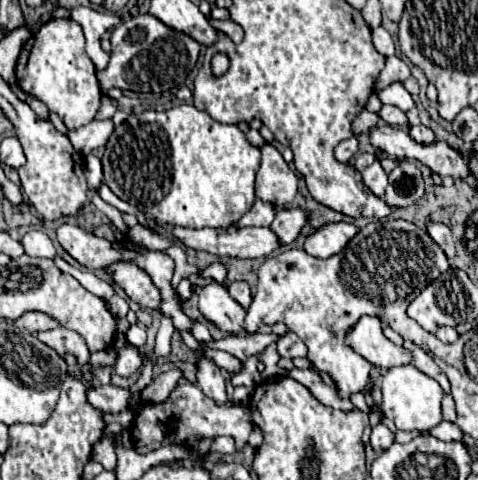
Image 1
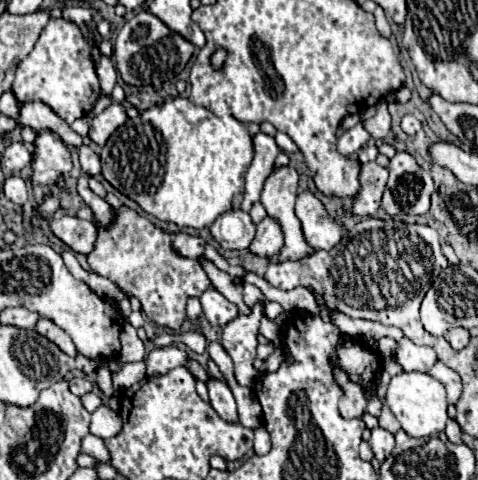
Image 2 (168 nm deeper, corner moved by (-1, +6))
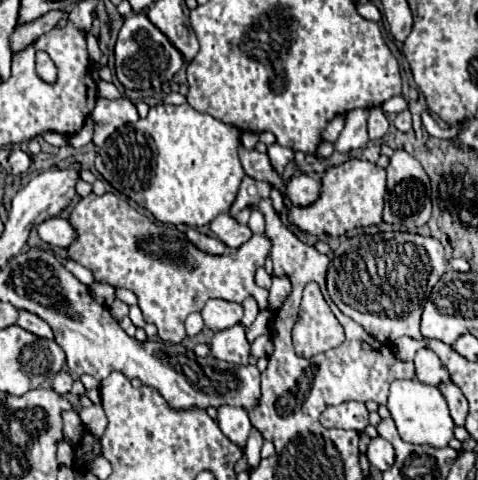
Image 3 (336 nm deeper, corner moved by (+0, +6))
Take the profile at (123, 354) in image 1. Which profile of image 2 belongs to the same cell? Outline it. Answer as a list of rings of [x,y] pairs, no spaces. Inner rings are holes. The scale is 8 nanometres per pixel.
[[[130,324],[122,326],[122,334],[120,334],[120,342],[122,342],[122,350],[120,350],[120,362],[140,362],[146,352],[144,352],[144,344],[136,334],[136,328]]]

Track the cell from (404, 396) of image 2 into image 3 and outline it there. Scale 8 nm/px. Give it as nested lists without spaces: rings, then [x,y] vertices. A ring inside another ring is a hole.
[[[395,380],[391,382],[387,408],[397,424],[399,436],[409,444],[427,444],[433,448],[443,448],[453,438],[455,422],[449,416],[449,408],[443,394],[435,386],[427,386],[419,380]]]

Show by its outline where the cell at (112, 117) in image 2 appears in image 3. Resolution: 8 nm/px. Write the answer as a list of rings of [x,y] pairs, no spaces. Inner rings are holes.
[[[99,98],[93,110],[93,120],[95,120],[93,144],[101,146],[119,126],[127,122],[137,122],[139,114],[135,104],[127,98],[119,98],[119,100]]]

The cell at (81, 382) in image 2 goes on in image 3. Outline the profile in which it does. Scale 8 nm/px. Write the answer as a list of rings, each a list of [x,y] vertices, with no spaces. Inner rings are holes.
[[[59,370],[53,380],[51,380],[51,388],[57,392],[57,394],[67,394],[71,392],[71,384],[73,384],[73,378],[65,372],[65,370]]]

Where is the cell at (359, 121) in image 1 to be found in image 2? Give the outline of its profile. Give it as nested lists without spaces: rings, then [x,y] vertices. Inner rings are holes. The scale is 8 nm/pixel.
[[[384,100],[378,104],[376,116],[372,116],[370,120],[364,122],[364,128],[366,128],[366,132],[372,138],[384,138],[390,132],[390,114],[386,110],[386,102]]]

